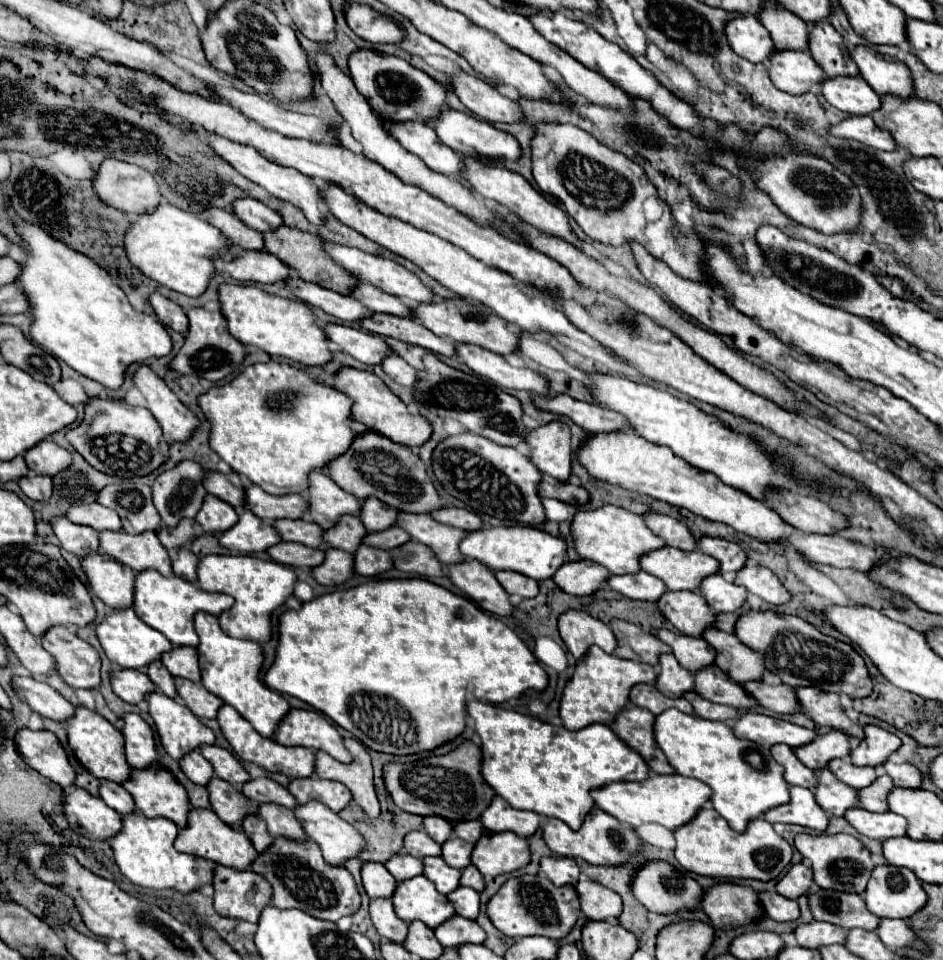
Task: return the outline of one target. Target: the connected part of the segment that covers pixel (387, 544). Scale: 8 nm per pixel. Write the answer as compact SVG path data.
M393 527L393 529L387 529L385 533L369 533L365 537L365 545L371 545L371 547L377 547L377 549L385 549L385 551L391 551L395 547L401 547L405 543L409 543L411 537L409 533L405 533L403 529L399 527Z

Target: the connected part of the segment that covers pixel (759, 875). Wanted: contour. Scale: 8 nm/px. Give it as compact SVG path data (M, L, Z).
M713 807L701 809L701 813L697 813L697 821L691 821L689 825L683 825L679 831L675 831L675 839L675 857L685 871L723 881L771 881L783 873L783 869L791 863L793 857L791 845L773 831L771 823L757 819L749 823L749 829L745 833L737 833L727 825L727 821L721 815L715 813Z

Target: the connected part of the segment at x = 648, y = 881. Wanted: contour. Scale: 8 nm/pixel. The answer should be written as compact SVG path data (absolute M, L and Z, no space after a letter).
M663 861L647 863L645 867L641 867L635 873L633 893L649 911L661 913L661 915L671 915L671 913L677 913L681 909L695 911L703 899L703 889L693 877L689 877L683 871L677 871L675 867L671 867L669 863L663 863Z

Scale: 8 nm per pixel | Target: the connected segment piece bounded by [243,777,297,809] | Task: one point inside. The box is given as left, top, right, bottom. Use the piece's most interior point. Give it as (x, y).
(263, 790)

